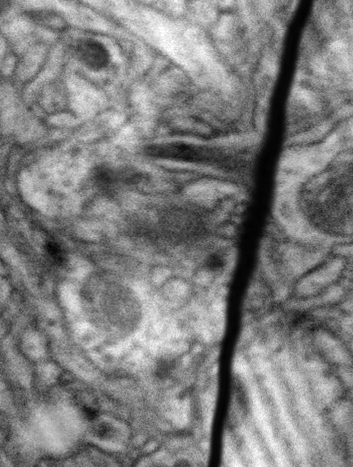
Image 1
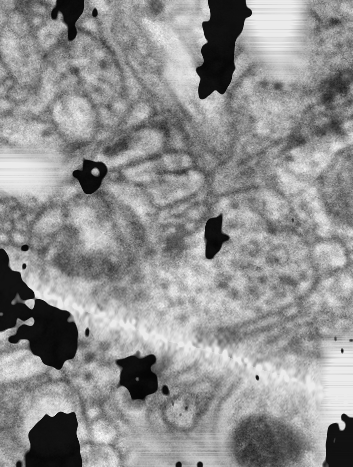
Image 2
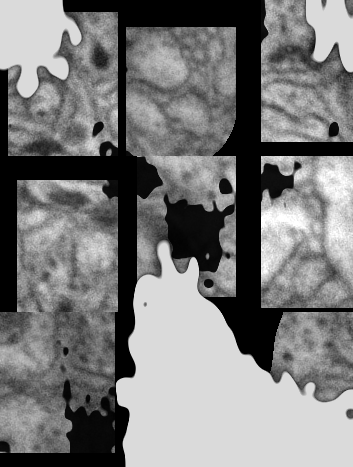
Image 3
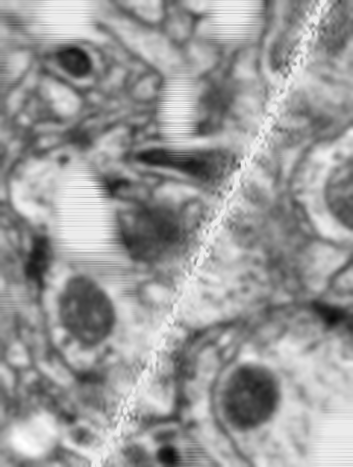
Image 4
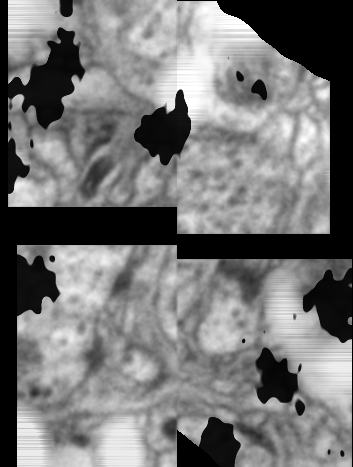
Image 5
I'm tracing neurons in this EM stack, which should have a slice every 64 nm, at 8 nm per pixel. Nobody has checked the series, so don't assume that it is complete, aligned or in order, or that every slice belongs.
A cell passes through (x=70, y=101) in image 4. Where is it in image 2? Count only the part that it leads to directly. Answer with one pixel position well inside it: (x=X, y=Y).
(x=75, y=117)

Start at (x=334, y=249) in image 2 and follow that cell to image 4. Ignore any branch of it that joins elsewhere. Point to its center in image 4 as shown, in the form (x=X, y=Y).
(x=319, y=262)

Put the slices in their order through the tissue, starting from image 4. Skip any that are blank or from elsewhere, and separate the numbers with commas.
4, 1, 5, 3, 2

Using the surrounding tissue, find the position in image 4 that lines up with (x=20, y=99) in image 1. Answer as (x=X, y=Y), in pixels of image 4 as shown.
(x=6, y=107)

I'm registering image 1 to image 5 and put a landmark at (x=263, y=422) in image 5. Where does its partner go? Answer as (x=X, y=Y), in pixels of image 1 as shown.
(x=5, y=277)

